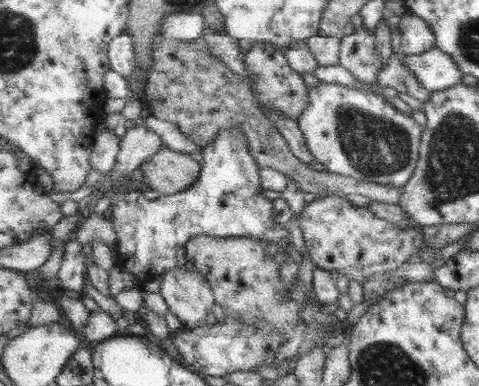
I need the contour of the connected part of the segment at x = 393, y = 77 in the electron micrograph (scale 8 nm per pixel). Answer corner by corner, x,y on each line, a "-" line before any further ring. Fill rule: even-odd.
394,52
386,65
378,74
377,84
382,86
390,86
398,92
404,92
410,95
423,104
428,102
431,97
431,90
424,88
419,78
405,65
403,58
406,54
401,52

